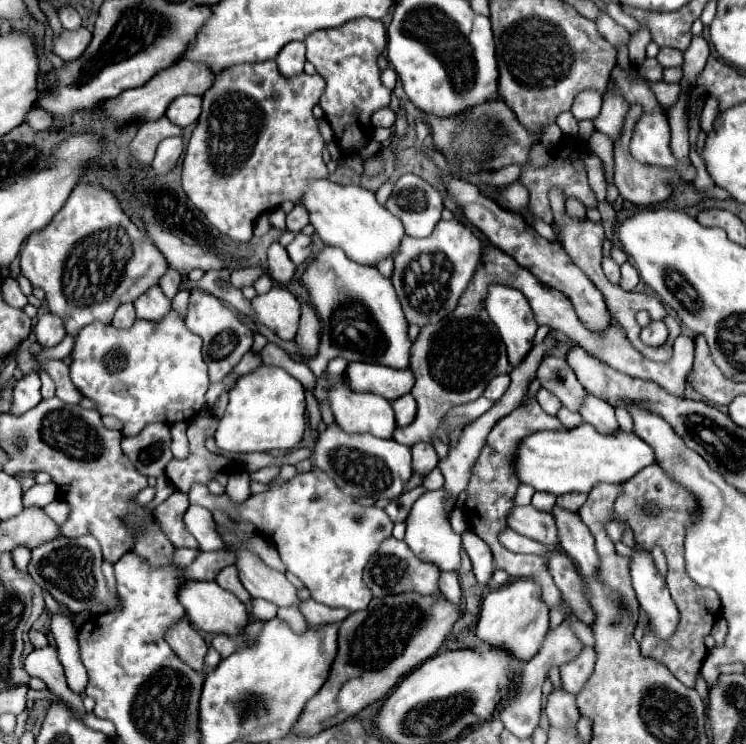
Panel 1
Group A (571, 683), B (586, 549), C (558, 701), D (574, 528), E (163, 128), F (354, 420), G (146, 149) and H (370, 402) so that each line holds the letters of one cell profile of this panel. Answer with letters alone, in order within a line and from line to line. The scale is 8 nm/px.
A
B D
C
E G
F H

